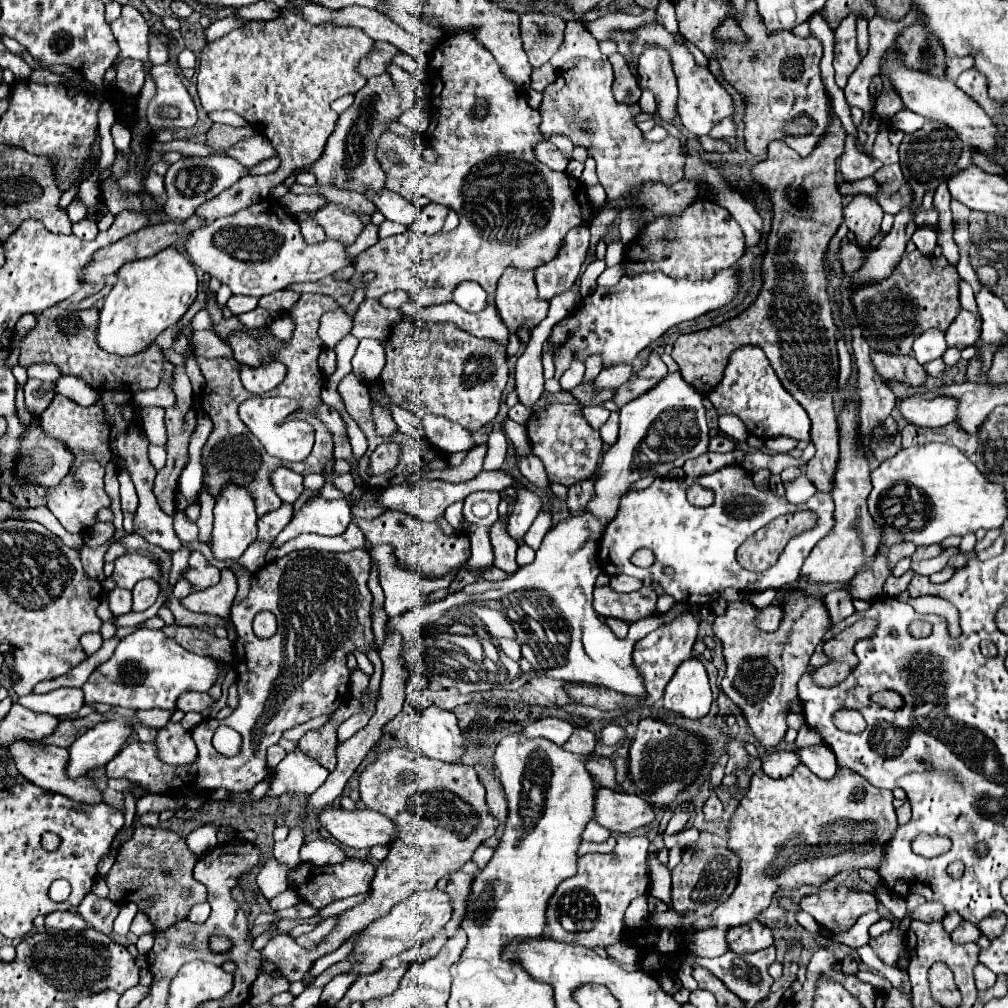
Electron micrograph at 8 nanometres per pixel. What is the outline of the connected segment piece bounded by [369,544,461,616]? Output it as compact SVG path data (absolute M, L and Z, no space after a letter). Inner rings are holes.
M375 544L375 546L371 546L369 548L369 556L371 556L371 562L379 570L379 582L381 582L381 588L385 592L385 612L387 612L387 616L397 616L397 614L403 614L403 612L407 612L411 608L419 608L421 604L425 604L425 600L427 600L427 596L431 592L447 588L449 580L452 580L453 576L461 568L459 565L456 566L447 576L443 576L441 580L427 580L427 578L419 578L413 572L401 570L401 566L397 564L395 548L391 548L391 544Z

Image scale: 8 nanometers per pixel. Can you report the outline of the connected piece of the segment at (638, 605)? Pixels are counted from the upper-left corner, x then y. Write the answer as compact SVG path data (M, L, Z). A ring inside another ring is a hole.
M609 586L595 588L595 612L599 616L611 616L627 622L655 616L657 592L653 588L641 588L631 594L617 594Z

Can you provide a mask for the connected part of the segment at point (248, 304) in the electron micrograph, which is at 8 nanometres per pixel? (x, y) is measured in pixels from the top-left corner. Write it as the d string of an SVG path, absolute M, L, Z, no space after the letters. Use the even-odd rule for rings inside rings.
M231 296L229 302L227 302L227 308L231 310L233 316L239 316L243 312L247 312L249 308L255 308L257 306L257 298L251 298L251 296Z

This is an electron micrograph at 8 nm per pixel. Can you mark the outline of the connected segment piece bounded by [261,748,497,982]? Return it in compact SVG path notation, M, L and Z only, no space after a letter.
M391 748L383 752L373 764L369 764L359 778L361 802L367 808L375 808L393 820L397 838L389 848L387 858L379 864L371 882L371 898L347 912L343 912L335 932L319 944L315 950L303 950L291 936L277 934L261 950L261 960L271 962L289 982L303 980L311 964L333 950L337 950L345 938L363 930L371 920L385 916L395 904L419 890L435 888L437 880L449 872L457 872L473 850L495 834L495 818L491 820L485 804L485 788L477 778L473 766L447 764L431 760L421 752L407 748Z

